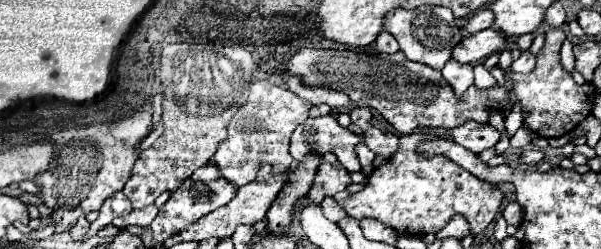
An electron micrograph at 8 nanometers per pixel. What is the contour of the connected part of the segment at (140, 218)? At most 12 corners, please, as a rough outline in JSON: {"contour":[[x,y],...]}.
{"contour":[[151,204],[131,210],[113,224],[125,228],[129,224],[149,226],[159,210]]}

